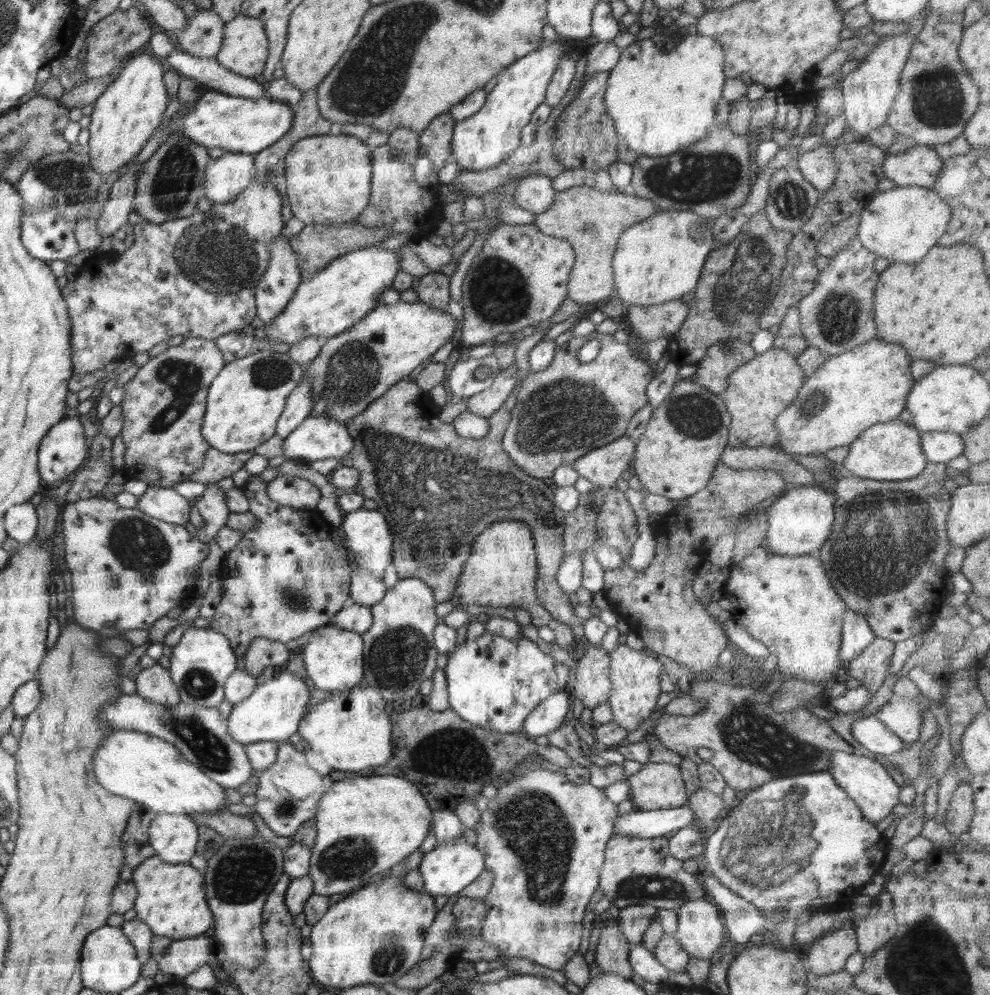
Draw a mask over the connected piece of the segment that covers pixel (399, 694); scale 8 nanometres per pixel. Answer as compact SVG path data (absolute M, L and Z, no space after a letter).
M416 577L399 578L386 591L380 602L370 607L373 621L364 632L364 680L368 687L376 687L386 702L412 699L420 691L420 683L432 678L437 669L433 632L438 626L433 590Z

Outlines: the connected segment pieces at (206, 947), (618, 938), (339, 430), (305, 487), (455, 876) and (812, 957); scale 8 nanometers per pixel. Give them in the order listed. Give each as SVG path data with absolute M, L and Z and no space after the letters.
M203 935L172 941L158 961L162 973L185 978L201 966L204 966L211 955L210 942Z
M618 917L605 918L603 930L596 946L595 962L604 973L616 973L623 977L632 977L629 954L632 946L618 926Z
M309 415L283 439L284 456L309 464L325 458L341 459L354 446L346 427L326 415Z
M280 474L270 481L268 493L274 502L295 509L315 508L321 498L316 485L292 474Z
M454 840L454 842L440 842L436 844L430 852L423 854L418 865L424 891L435 896L458 896L466 886L469 886L484 871L484 855L480 853L472 844L464 840Z
M853 926L834 930L831 936L822 936L809 948L805 958L811 977L826 976L844 969L847 958L857 952L857 946Z

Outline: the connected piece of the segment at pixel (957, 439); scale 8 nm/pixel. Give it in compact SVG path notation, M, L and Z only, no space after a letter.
M928 431L921 433L921 447L929 463L947 464L964 452L960 433L954 431Z

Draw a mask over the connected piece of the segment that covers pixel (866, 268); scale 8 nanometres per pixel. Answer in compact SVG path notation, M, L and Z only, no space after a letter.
M856 236L846 243L835 255L830 257L827 268L819 272L814 288L799 300L797 309L800 315L800 327L806 343L826 353L828 358L838 357L848 350L856 349L876 339L876 324L874 324L874 290L879 274L874 269L877 254L863 247Z

